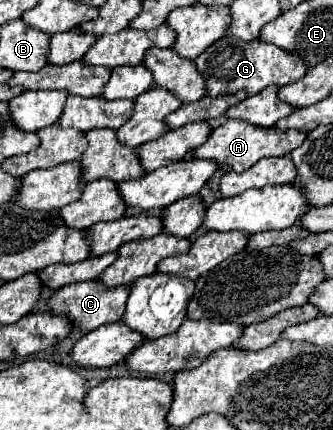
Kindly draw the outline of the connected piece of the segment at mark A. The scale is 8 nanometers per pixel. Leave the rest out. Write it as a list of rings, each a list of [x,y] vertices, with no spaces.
[[[229,119],[225,125],[213,129],[209,133],[209,139],[205,145],[193,149],[193,157],[197,159],[211,159],[215,163],[219,163],[219,169],[229,169],[229,171],[245,171],[251,165],[255,165],[259,159],[263,157],[283,157],[287,153],[291,153],[295,147],[299,147],[305,141],[307,133],[305,131],[275,131],[275,129],[263,129],[263,127],[255,127],[249,125],[245,121],[233,121]]]

